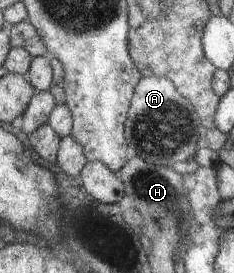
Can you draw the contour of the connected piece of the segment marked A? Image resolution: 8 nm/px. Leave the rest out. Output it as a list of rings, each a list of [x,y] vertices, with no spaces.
[[[142,76],[134,89],[125,124],[126,141],[134,147],[134,155],[150,164],[172,168],[174,163],[194,159],[202,132],[190,101],[178,93],[170,79]]]

